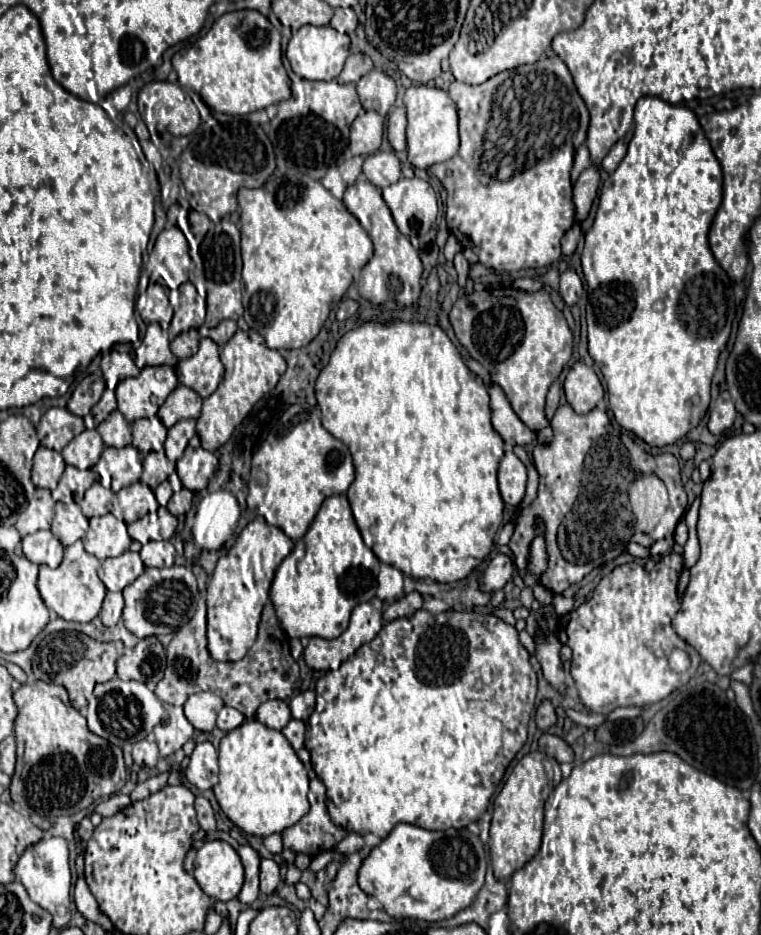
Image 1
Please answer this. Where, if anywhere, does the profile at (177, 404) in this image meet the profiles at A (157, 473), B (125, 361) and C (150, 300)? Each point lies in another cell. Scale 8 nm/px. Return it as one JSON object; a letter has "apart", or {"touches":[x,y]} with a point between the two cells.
{"A":"apart","B":"apart","C":"apart"}

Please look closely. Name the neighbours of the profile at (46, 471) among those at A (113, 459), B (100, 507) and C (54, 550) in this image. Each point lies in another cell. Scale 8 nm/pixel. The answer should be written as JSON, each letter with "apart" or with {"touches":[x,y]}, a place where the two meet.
{"A":"apart","B":"apart","C":"apart"}

